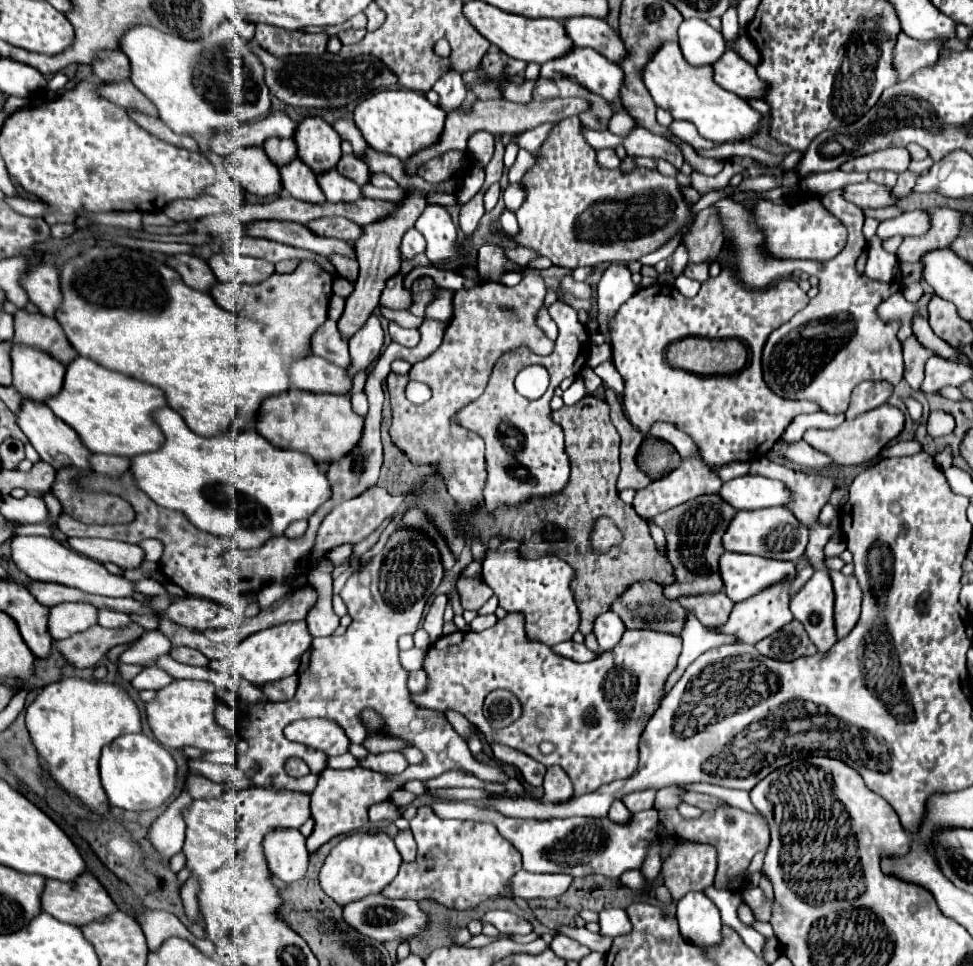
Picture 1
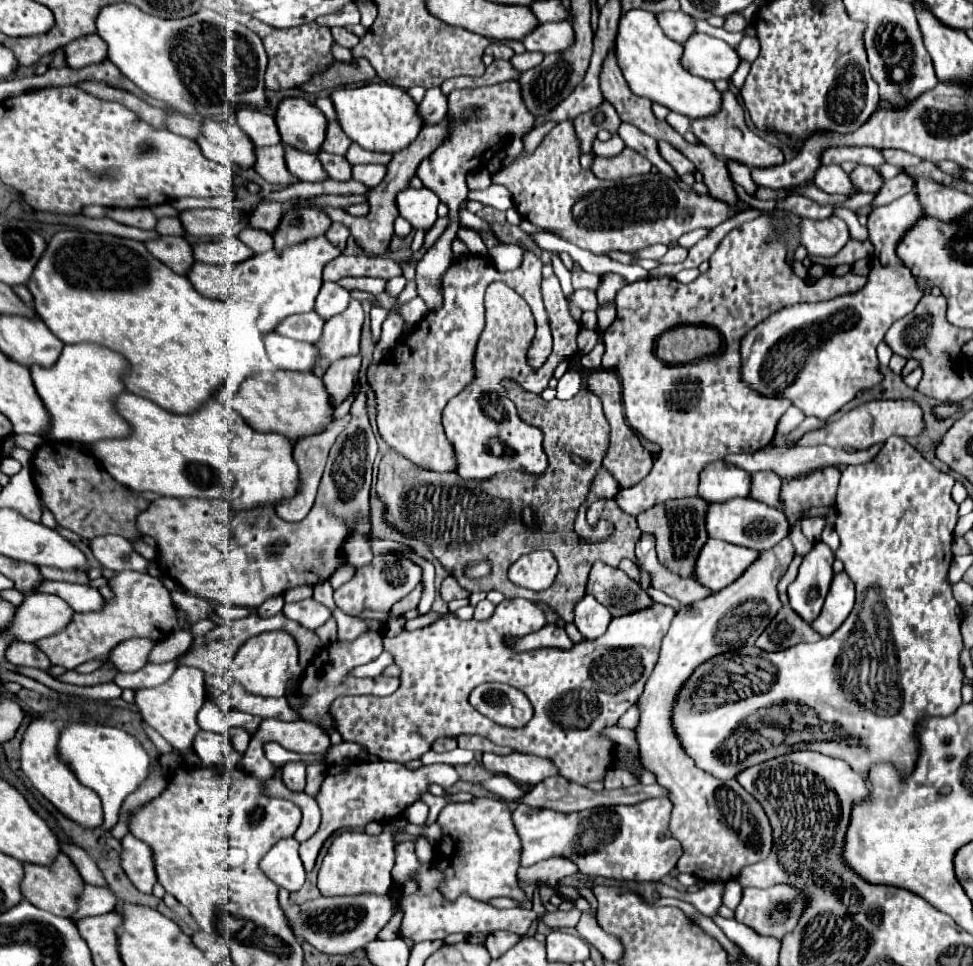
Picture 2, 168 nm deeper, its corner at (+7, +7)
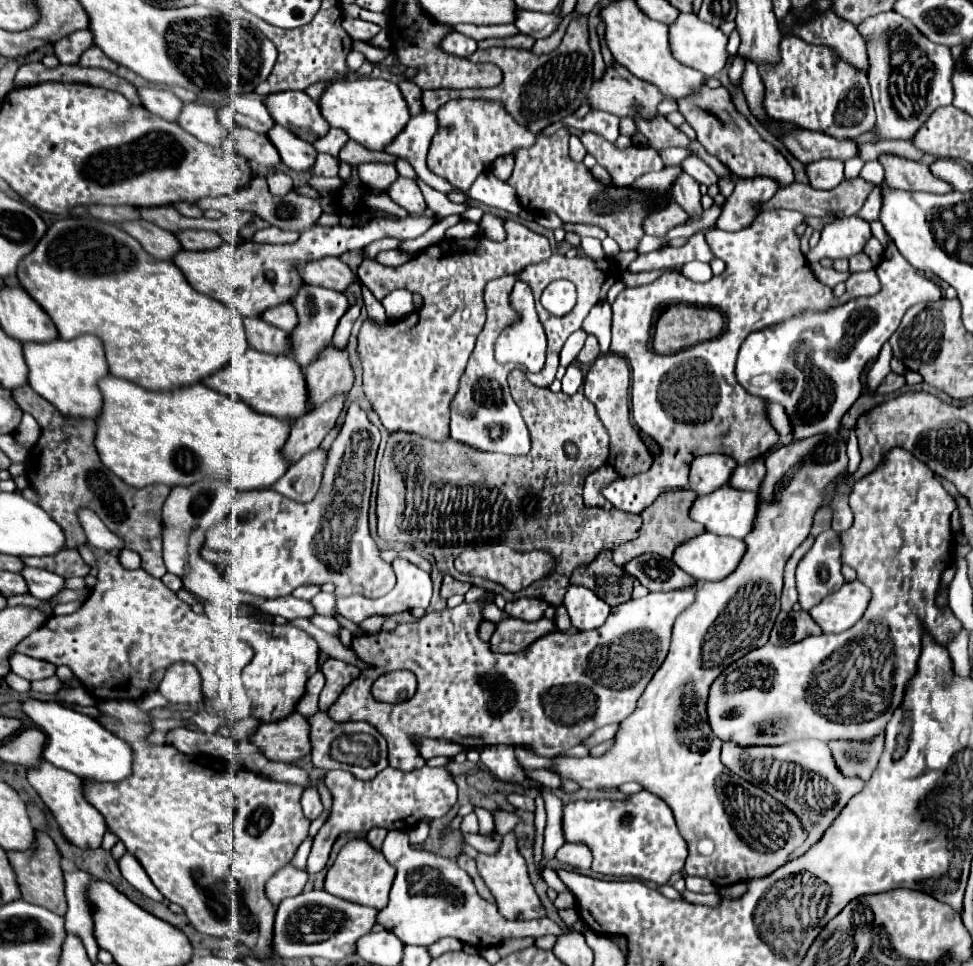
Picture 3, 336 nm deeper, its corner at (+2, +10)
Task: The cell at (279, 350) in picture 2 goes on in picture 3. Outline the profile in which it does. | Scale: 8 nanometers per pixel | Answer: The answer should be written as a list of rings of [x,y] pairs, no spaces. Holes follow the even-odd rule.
[[[244,317],[244,331],[248,347],[264,353],[288,353],[288,333],[268,325],[260,317]]]

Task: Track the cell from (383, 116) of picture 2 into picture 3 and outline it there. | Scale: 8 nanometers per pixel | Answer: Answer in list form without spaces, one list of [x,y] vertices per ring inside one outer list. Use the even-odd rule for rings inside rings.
[[[358,77],[352,81],[348,79],[332,81],[324,89],[318,105],[320,105],[324,119],[330,123],[330,127],[346,131],[352,141],[372,151],[382,151],[388,143],[392,143],[392,139],[406,127],[410,119],[408,105],[398,85],[384,81],[384,79]]]

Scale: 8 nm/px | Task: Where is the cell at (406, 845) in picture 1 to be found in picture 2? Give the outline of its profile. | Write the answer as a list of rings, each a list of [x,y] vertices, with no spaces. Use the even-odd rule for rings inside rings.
[[[411,840],[395,844],[395,854],[397,854],[397,860],[395,860],[395,866],[393,866],[393,880],[397,884],[403,884],[413,872],[417,872],[417,882],[421,886],[419,892],[409,896],[409,898],[401,898],[399,892],[393,892],[395,908],[401,906],[405,910],[401,930],[413,942],[437,940],[437,938],[443,940],[453,932],[465,932],[465,934],[485,932],[485,934],[491,934],[495,930],[509,930],[509,932],[517,932],[517,934],[525,936],[527,930],[531,928],[531,924],[537,920],[537,914],[533,910],[525,910],[525,908],[501,910],[501,908],[491,906],[489,902],[471,900],[469,896],[461,896],[455,902],[443,900],[443,896],[439,896],[439,892],[435,892],[435,884],[439,884],[439,872],[435,872],[435,868],[431,868],[429,864],[419,864]]]

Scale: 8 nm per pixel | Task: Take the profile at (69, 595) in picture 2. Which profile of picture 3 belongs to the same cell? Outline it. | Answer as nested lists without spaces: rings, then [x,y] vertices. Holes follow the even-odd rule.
[[[24,567],[22,569],[22,577],[28,583],[28,589],[34,597],[38,599],[52,599],[62,587],[64,587],[64,579],[56,573],[50,573],[46,569],[36,569],[36,567]]]

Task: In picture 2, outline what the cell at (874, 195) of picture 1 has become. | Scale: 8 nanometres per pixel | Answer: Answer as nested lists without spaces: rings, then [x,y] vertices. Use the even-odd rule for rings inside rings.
[[[821,166],[815,176],[815,186],[821,188],[827,194],[843,194],[843,196],[853,196],[857,194],[857,186],[851,182],[849,174],[843,172],[841,166]]]

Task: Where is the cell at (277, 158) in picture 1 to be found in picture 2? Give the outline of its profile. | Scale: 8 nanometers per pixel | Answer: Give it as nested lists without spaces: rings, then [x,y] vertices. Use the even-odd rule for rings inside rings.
[[[243,108],[237,112],[237,124],[247,136],[251,136],[255,146],[281,144],[281,136],[279,136],[275,118],[265,112]]]

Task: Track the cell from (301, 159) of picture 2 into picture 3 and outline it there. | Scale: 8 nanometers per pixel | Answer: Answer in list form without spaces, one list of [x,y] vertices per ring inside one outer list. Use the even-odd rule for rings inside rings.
[[[274,125],[266,135],[272,141],[272,145],[278,149],[282,163],[286,163],[290,169],[294,171],[312,169],[312,161],[316,161],[318,153],[308,141],[296,137],[292,131],[280,125]]]

